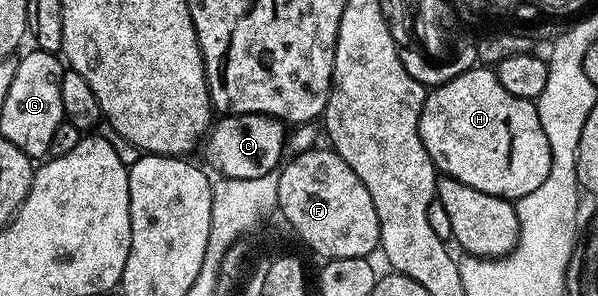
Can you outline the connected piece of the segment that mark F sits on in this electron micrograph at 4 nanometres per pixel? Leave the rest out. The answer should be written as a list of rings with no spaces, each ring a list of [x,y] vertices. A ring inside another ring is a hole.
[[[330,147],[307,149],[304,153],[294,154],[290,160],[278,170],[277,206],[284,212],[290,232],[296,233],[323,259],[367,258],[376,252],[379,249],[377,207],[373,207],[373,199],[369,199],[369,191],[365,191],[365,183],[357,179],[353,167],[349,167],[349,163],[345,163],[345,159]]]

